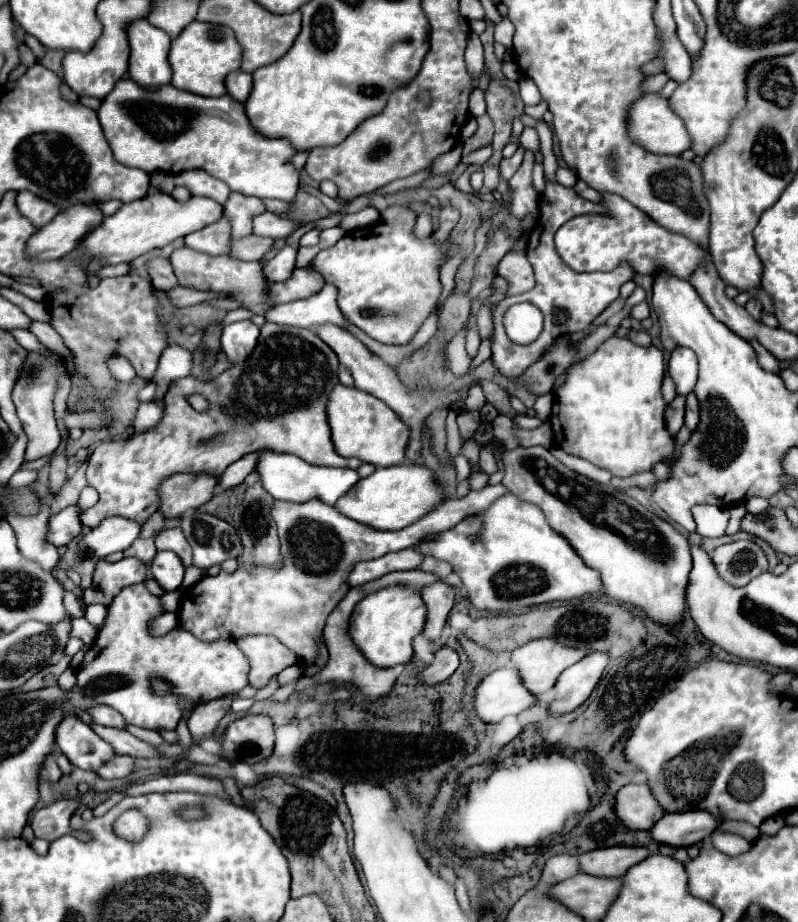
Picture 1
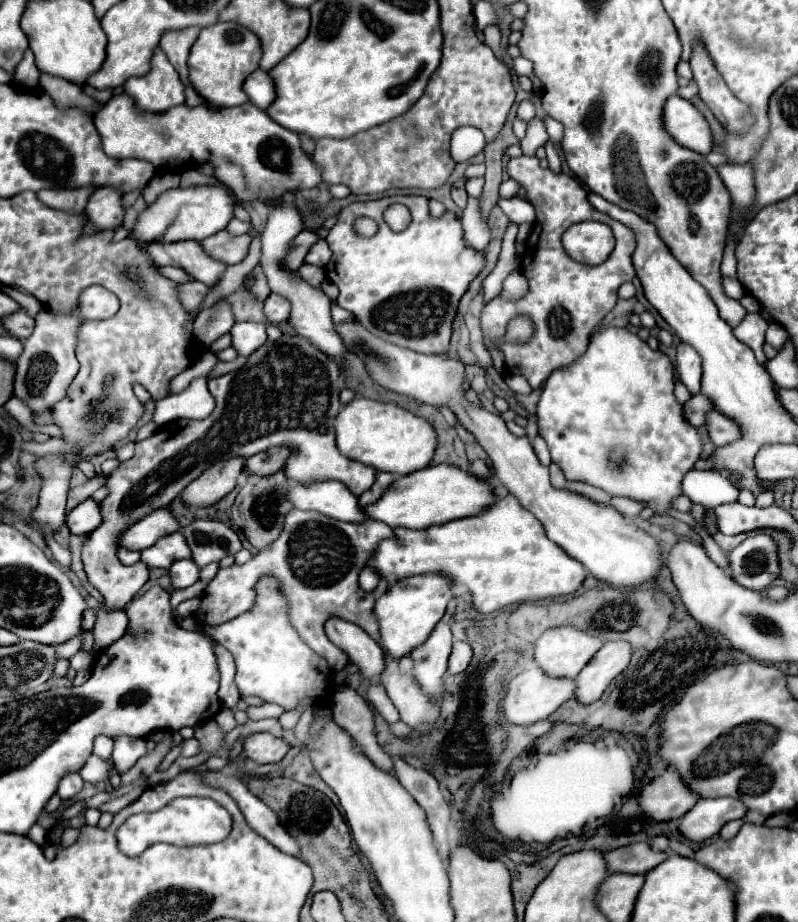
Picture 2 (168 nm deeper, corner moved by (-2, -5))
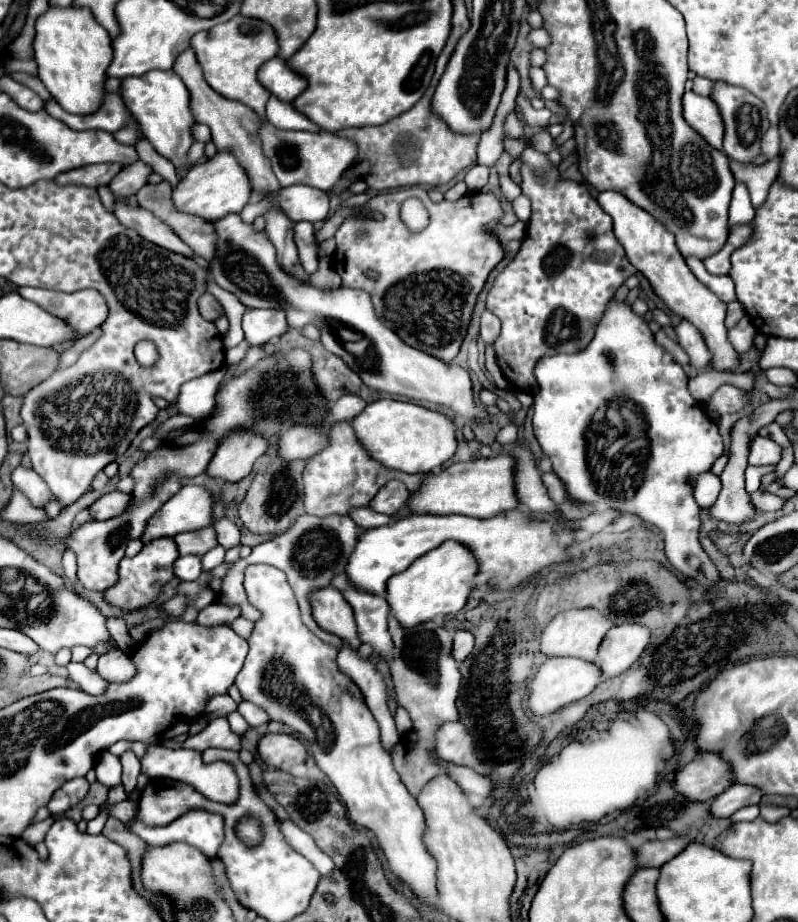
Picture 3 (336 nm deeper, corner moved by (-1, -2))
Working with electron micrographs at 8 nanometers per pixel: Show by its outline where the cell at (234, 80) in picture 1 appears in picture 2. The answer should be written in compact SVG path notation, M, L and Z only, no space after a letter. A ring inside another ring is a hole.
M254 70L248 80L244 82L244 92L248 94L250 102L256 104L258 108L266 108L274 100L274 84L264 70Z

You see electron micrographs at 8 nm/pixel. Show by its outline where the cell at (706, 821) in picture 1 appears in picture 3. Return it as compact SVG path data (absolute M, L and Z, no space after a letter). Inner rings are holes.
M735 783L725 793L715 797L713 813L717 813L717 817L731 817L737 809L759 803L761 797L763 797L763 793L757 787L753 787L753 785L737 785Z

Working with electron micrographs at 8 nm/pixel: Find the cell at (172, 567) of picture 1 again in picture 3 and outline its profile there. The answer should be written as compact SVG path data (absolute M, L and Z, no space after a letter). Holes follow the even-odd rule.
M185 555L175 561L175 575L181 581L195 581L201 575L201 571L203 571L201 557L197 557L197 555Z

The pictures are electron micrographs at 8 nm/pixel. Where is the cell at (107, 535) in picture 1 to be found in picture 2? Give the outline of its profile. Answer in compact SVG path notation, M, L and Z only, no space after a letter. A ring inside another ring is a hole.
M160 508L158 512L152 512L150 516L138 520L130 528L126 528L118 536L118 546L128 548L128 550L144 550L150 544L154 544L154 540L158 540L158 536L166 536L170 532L176 532L178 528L180 526L176 522L176 518L172 516L172 512L168 508Z

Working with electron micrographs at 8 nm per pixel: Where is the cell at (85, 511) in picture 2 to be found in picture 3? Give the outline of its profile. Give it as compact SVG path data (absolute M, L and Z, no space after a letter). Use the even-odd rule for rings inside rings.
M113 491L113 493L107 493L103 495L99 501L95 501L89 511L93 515L93 519L113 519L121 513L125 513L131 505L133 497L127 495L127 493L121 493L121 491Z

